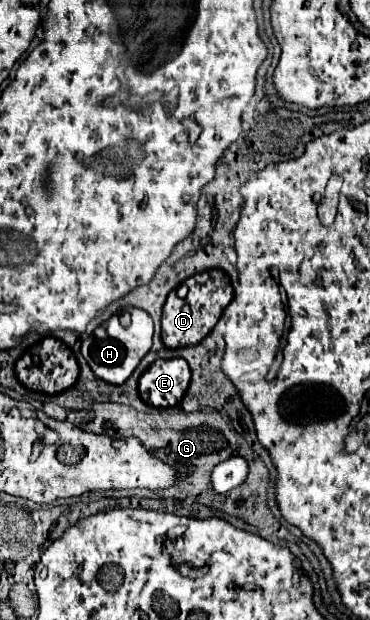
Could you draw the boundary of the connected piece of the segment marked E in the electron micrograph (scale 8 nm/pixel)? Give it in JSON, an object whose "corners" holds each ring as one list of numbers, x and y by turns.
{"corners":[[158,359,140,377,138,391,150,406,173,407,185,395,190,379,191,370,184,359]]}

